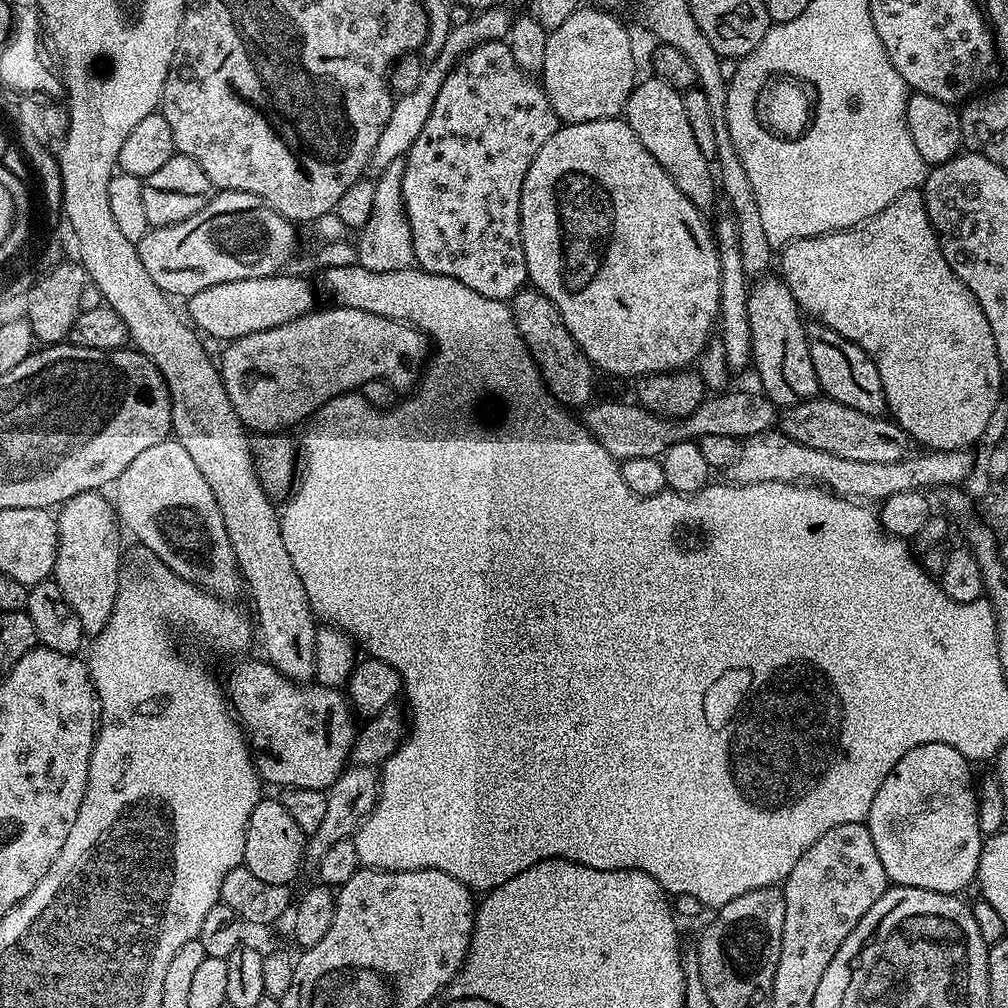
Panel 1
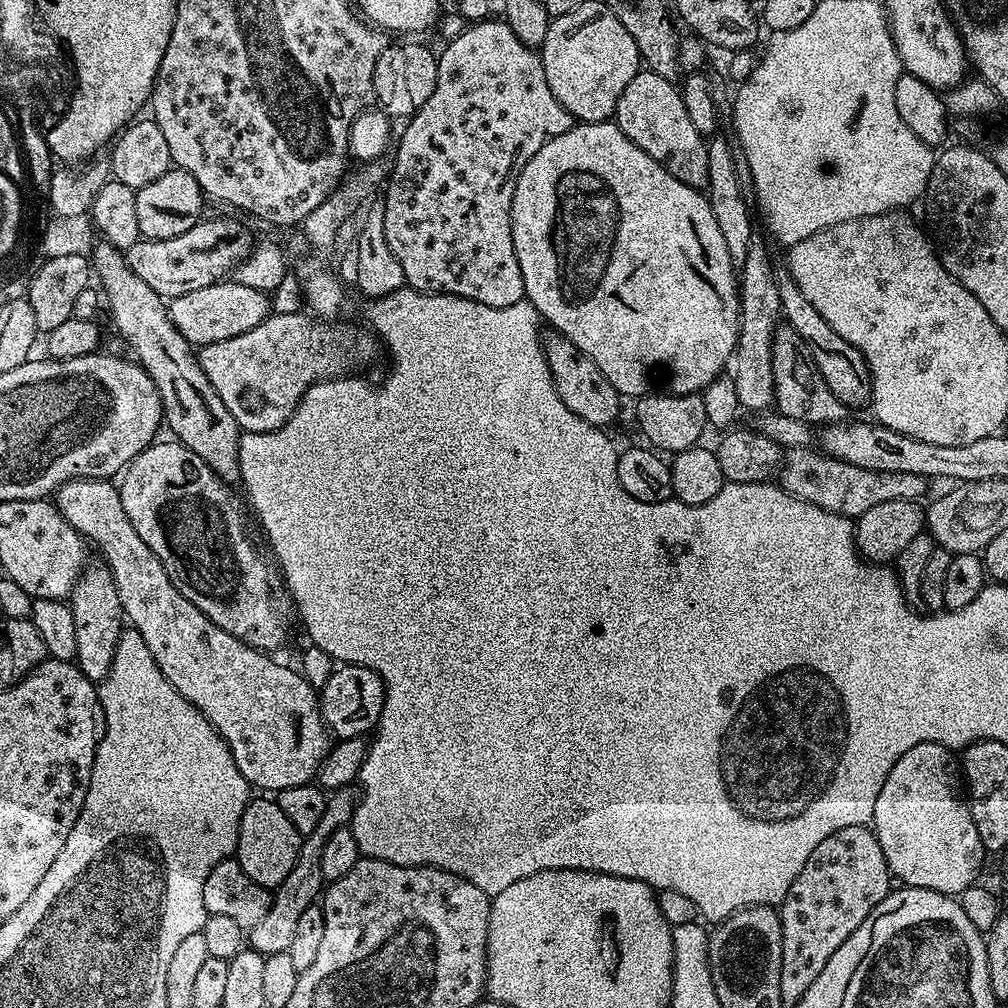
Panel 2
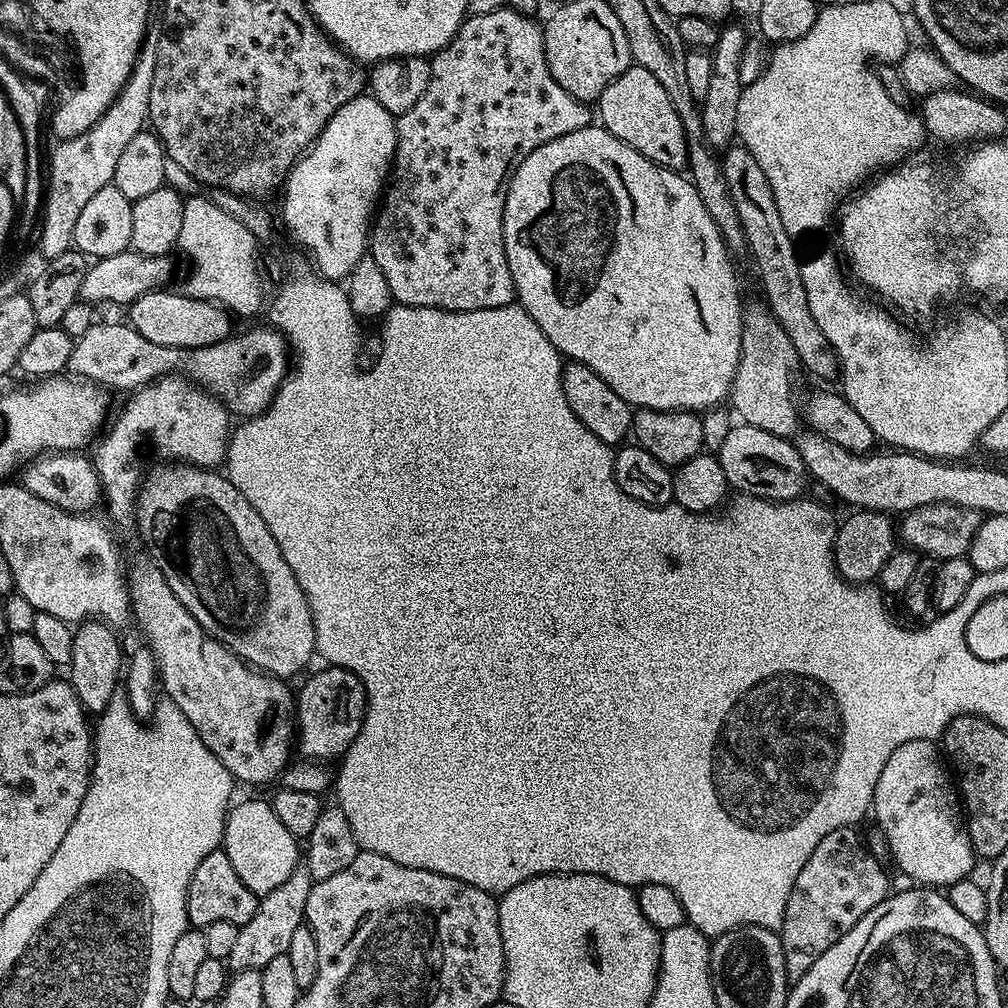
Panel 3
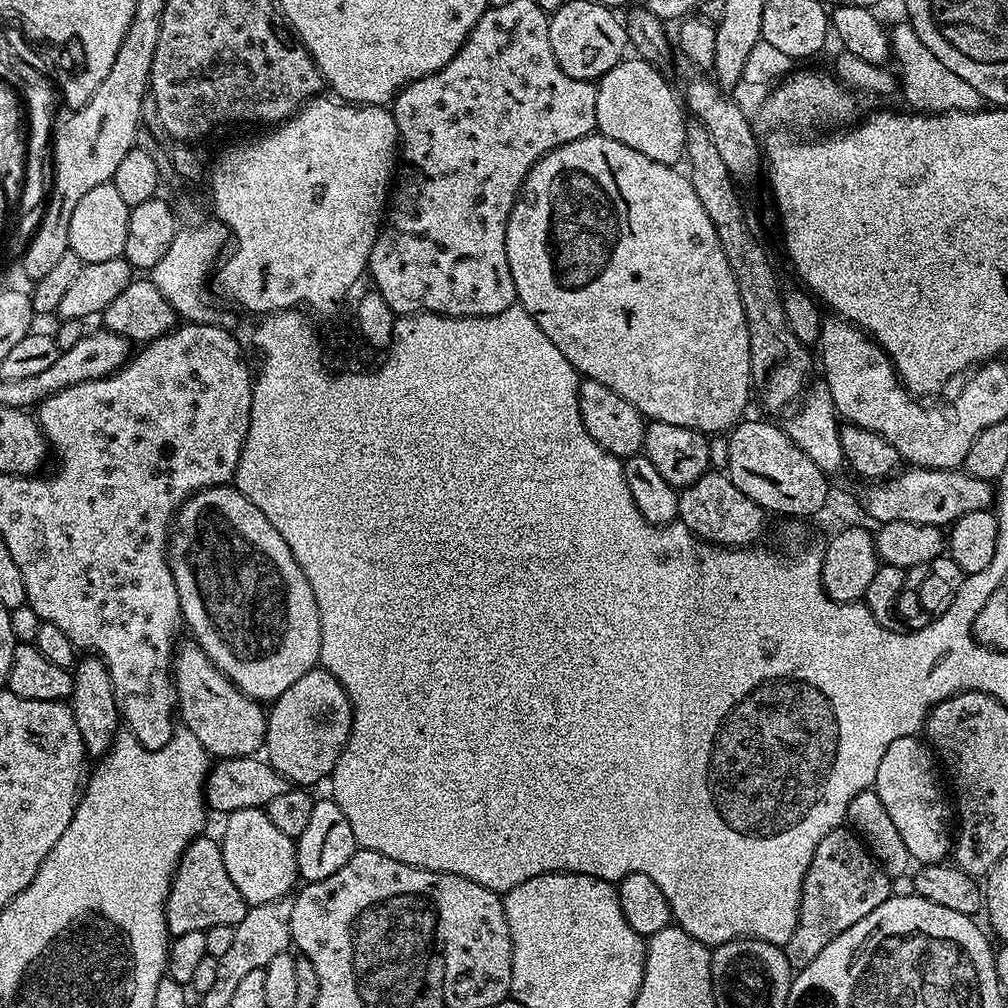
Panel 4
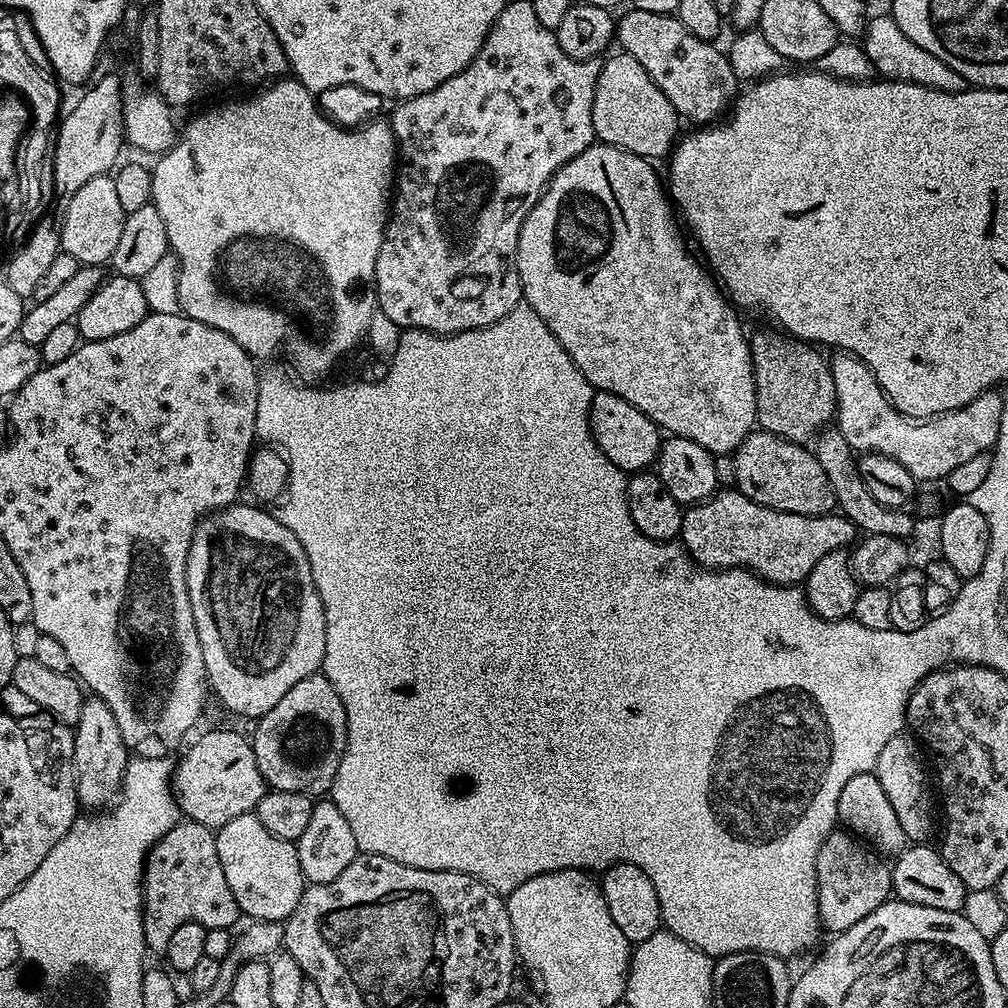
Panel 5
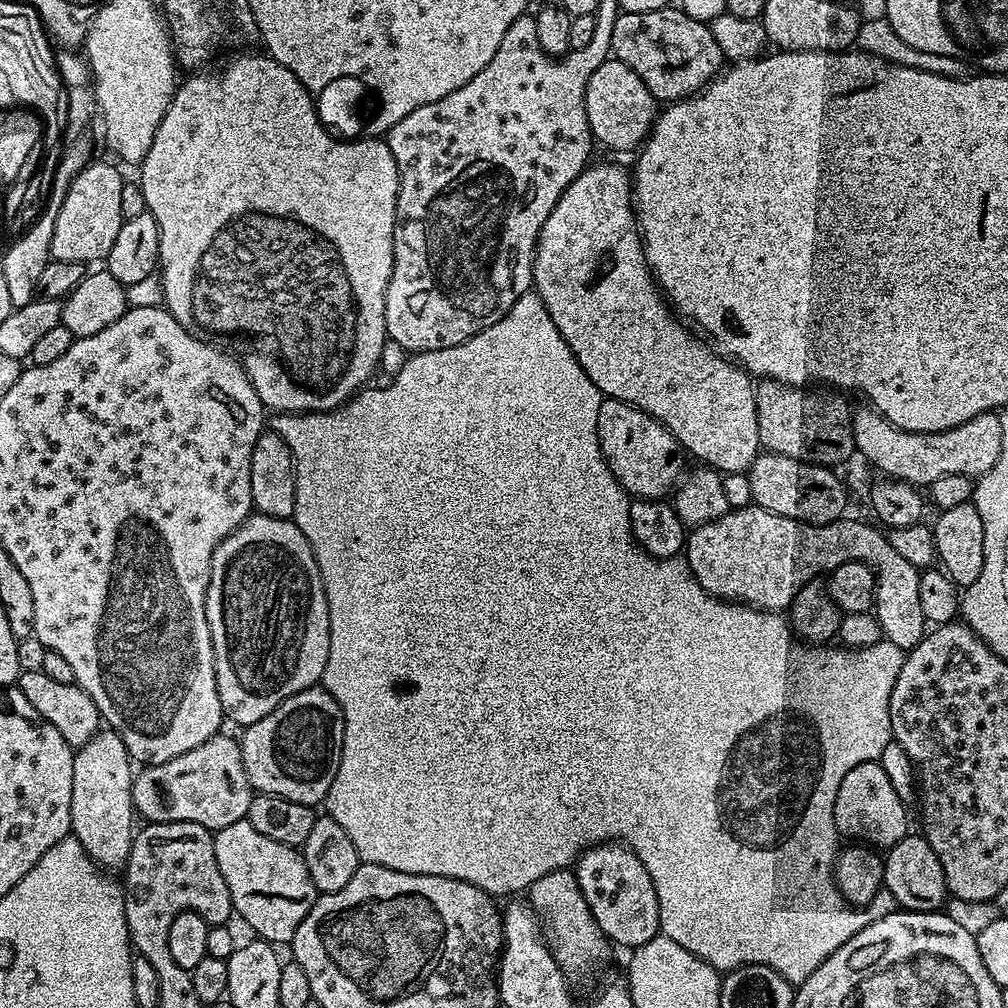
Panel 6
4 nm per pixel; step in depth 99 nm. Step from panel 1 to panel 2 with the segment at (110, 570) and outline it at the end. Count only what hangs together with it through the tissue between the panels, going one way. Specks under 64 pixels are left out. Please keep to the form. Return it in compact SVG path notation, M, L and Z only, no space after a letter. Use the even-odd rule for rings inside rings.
M89 567L81 575L80 582L72 589L70 597L70 607L74 614L74 639L78 642L74 663L80 667L82 674L86 674L86 678L94 682L102 682L108 677L108 671L114 662L114 650L120 641L121 632L126 628L126 617L122 602L118 602L114 578L107 567L99 567Z

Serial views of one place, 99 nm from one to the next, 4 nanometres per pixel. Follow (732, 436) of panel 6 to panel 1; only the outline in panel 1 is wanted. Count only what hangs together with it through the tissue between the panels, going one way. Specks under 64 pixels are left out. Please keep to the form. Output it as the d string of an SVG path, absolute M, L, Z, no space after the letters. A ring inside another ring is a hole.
M627 119L564 124L544 143L542 150L538 150L534 162L530 162L530 170L526 170L520 199L520 229L528 279L531 287L554 302L558 314L562 314L562 322L566 322L566 330L570 330L574 342L578 342L593 368L612 376L639 378L653 376L656 372L684 370L700 359L720 314L720 251L716 249L713 229L709 221L708 224L704 221L704 216L705 213L696 208L678 186L674 186L670 174L650 158L650 150L638 142L638 134L630 130Z

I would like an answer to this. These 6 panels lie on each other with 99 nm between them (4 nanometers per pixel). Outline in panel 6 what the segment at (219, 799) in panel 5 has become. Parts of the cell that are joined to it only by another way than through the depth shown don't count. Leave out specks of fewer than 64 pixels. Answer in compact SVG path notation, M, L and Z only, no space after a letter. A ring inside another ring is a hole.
M224 735L212 736L202 746L170 758L170 762L141 767L132 782L133 809L154 824L194 822L209 830L219 830L245 819L254 789L242 762L239 743Z

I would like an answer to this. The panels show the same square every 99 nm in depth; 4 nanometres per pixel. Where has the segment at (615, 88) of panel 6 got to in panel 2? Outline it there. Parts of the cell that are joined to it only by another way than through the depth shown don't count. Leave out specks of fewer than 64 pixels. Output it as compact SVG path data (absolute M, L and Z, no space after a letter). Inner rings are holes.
M647 70L637 72L634 78L630 78L630 86L622 90L622 98L618 98L614 122L620 127L622 134L626 134L626 138L633 140L642 150L646 150L646 154L650 154L654 162L658 162L670 174L674 174L678 182L698 189L707 185L708 145L705 137L700 136L698 130L694 130L694 122L690 122L690 114L686 114L679 87L673 81Z

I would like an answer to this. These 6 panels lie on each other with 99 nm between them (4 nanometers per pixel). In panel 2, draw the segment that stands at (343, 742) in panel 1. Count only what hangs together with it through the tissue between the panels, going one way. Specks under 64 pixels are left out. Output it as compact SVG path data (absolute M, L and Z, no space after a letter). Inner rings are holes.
M81 478L68 480L54 493L54 503L58 511L74 526L74 530L84 537L85 541L100 547L104 555L103 563L114 578L114 586L118 590L118 602L122 602L127 623L146 642L158 670L196 709L209 720L214 730L226 742L230 754L234 758L234 766L242 770L242 778L253 789L265 788L265 793L275 794L290 786L302 786L316 780L316 772L320 769L322 758L326 758L330 747L330 733L324 727L324 719L320 716L320 701L317 689L308 681L308 677L287 668L284 664L275 664L267 651L252 648L245 640L234 638L234 634L226 634L222 626L210 622L194 602L190 602L176 589L174 582L166 574L162 562L142 542L138 530L134 530L134 522L126 514L122 506L120 489L111 479L95 480Z

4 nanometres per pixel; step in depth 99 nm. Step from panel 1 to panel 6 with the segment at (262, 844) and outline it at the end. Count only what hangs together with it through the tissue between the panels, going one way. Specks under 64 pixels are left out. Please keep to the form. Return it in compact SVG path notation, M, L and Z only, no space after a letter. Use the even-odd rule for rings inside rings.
M247 818L221 828L215 833L214 854L218 858L218 870L222 870L222 878L226 878L235 915L241 916L256 931L253 933L259 939L266 940L273 946L287 945L292 941L294 930L302 926L302 918L310 914L318 895L314 882L306 870L303 855L282 842L274 842L274 838L266 838L266 834L258 834L258 830L250 826Z

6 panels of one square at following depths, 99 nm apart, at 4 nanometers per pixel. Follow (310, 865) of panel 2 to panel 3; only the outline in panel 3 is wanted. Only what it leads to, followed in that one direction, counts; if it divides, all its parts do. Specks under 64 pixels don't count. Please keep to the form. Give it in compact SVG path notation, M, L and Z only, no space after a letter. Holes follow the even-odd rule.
M298 866L292 871L290 878L282 882L282 886L270 890L270 894L259 897L254 918L240 925L238 939L228 955L226 963L233 973L264 968L266 962L287 953L294 930L298 930L298 926L305 923L306 898L310 898L313 883L310 870L306 866Z

